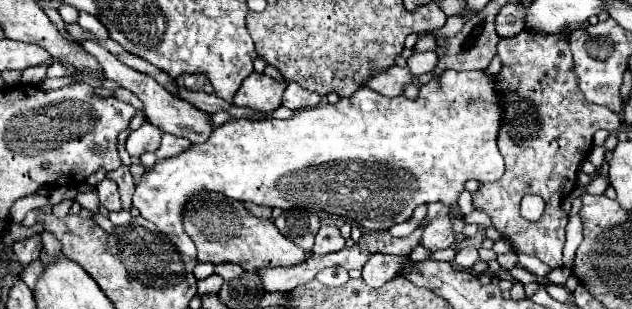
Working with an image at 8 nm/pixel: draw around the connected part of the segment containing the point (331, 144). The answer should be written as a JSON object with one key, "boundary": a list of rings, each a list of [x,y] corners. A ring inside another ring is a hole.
{"boundary":[[[447,70],[439,80],[431,80],[425,86],[419,88],[419,96],[415,100],[409,100],[405,96],[395,96],[395,98],[387,98],[387,96],[379,96],[377,92],[371,92],[369,88],[359,88],[353,96],[349,98],[341,98],[337,104],[323,104],[323,106],[315,106],[315,108],[303,108],[297,110],[289,120],[275,120],[275,118],[267,118],[267,120],[231,120],[219,128],[213,130],[209,142],[205,144],[193,144],[189,150],[185,150],[179,156],[173,156],[169,160],[159,160],[153,170],[141,178],[141,182],[135,188],[133,194],[133,204],[135,208],[139,208],[141,216],[151,220],[163,234],[167,234],[171,238],[171,242],[187,256],[195,258],[195,244],[191,244],[191,240],[187,238],[187,234],[183,232],[181,226],[181,214],[185,208],[185,202],[189,200],[189,196],[203,192],[203,190],[213,190],[213,192],[221,192],[229,198],[241,200],[241,202],[255,202],[255,204],[263,204],[269,208],[305,208],[311,212],[329,212],[329,214],[337,214],[337,216],[345,216],[353,222],[357,222],[361,228],[365,230],[389,230],[393,224],[401,224],[405,220],[411,218],[413,210],[419,204],[431,204],[431,202],[443,202],[447,206],[455,206],[457,204],[457,196],[463,192],[463,184],[467,180],[477,180],[477,182],[493,182],[499,180],[505,172],[505,164],[499,148],[497,148],[497,134],[501,128],[501,118],[503,118],[503,104],[497,98],[495,92],[495,76],[485,72],[485,70],[471,70],[471,72],[455,72],[455,70]]]}

